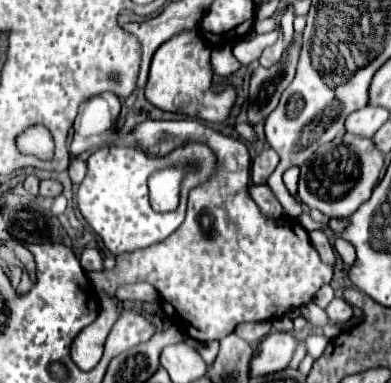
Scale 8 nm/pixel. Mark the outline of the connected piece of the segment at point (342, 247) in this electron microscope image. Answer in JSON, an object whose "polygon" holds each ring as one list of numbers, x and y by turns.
{"polygon":[[336,239,336,241,334,241,334,249,338,251,340,259,342,259,346,265,352,265,352,261,356,259,354,247,352,247,348,241,344,241,344,239]]}

